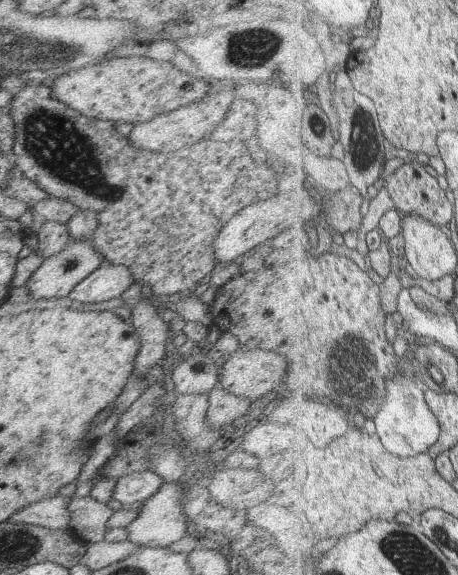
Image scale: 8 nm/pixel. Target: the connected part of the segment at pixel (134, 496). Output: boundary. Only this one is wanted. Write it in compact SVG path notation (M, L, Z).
M132 471L116 479L113 499L123 506L136 508L159 490L162 478L152 471Z

